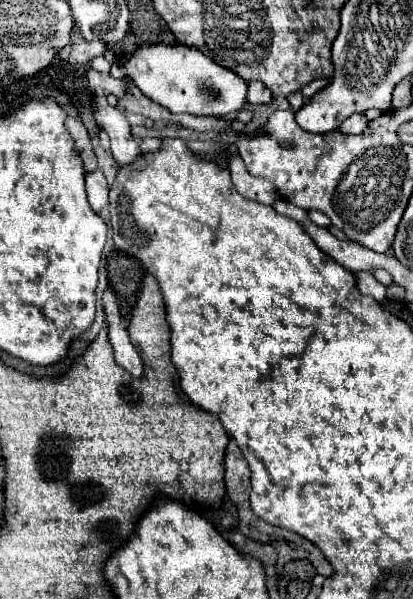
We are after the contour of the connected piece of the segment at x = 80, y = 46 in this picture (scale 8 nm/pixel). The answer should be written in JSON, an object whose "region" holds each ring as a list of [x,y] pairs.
{"region":[[[93,40],[93,42],[73,42],[65,48],[61,48],[57,52],[57,56],[63,60],[63,62],[69,62],[69,64],[87,64],[91,62],[95,56],[103,54],[105,50],[105,44],[101,40]]]}

